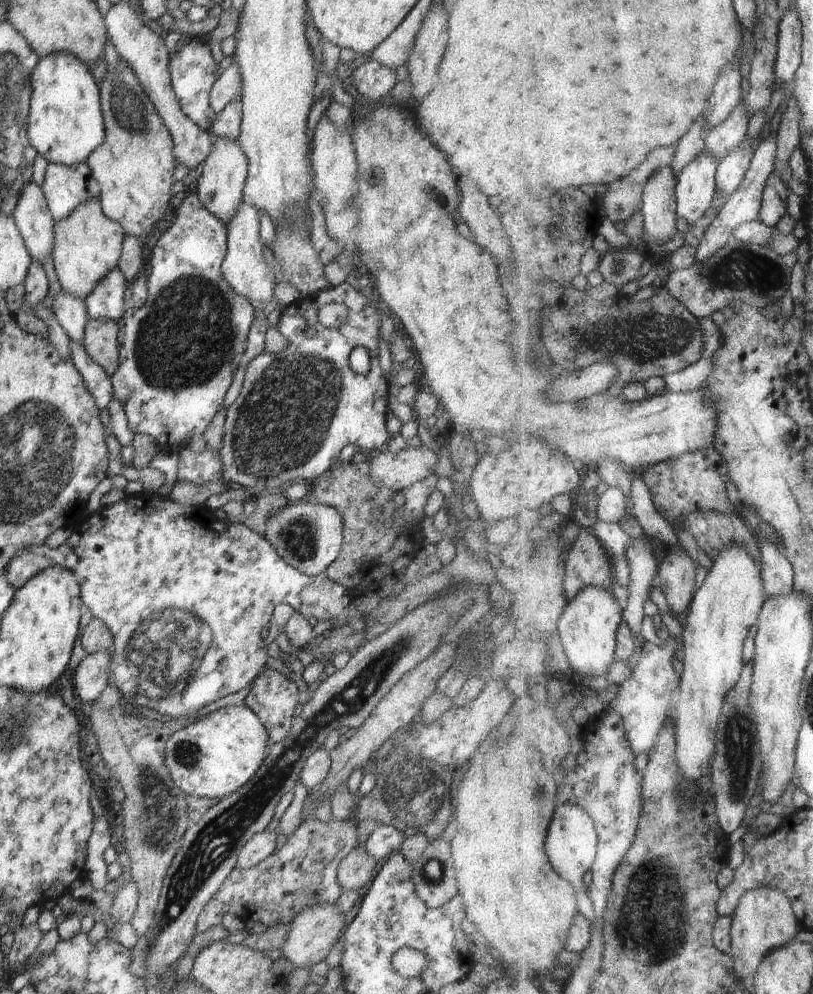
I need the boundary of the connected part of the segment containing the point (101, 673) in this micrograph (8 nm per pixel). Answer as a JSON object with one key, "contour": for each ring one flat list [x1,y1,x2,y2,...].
{"contour":[[112,648,87,654,75,668,72,676,74,694,84,702,94,702,102,694,109,680]]}

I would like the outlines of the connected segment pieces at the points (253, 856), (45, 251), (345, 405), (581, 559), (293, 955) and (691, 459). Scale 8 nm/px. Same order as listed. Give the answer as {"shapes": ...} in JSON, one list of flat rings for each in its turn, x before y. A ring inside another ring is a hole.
{"shapes":[[[267,828,256,833,238,855,236,867,246,870,266,860,276,851,276,837,277,831]],[[33,180,26,183,12,215,31,257,43,266,53,249,54,218,48,210,41,186]],[[344,281,339,285,324,289,320,292,315,292,305,297,302,296,294,304,290,304,284,310,282,310,281,317,278,325,275,326,276,330,282,333,282,336,288,340,288,348,278,353,266,353,256,356,248,364,248,372,246,372,246,378,244,378,243,387,240,394,235,398,235,401,227,408,225,414,225,421,223,426,224,436,222,437,222,446,219,453,221,456,222,470,221,478,228,486,242,487,246,491,256,491,260,495,276,490,282,490,288,486,291,480,306,482,308,484,314,484,314,482,320,478,321,474,324,474,327,470,333,467,333,464,339,459,339,454,344,446,348,444,363,445,364,450,376,446,381,448,383,444,386,444,390,440,390,436,386,431,386,418,388,410,390,410,389,404,392,400,391,388,385,379,382,369,378,364,379,345,378,338,381,330,381,313,373,305,373,302,366,297,361,291,358,291,352,287,349,283],[336,303,344,305,348,309,346,320,340,326,336,328,326,328,320,324,317,320,317,310,324,305],[356,346,363,346,368,350,371,362,371,372,365,375,358,374,350,368,349,356,353,348]],[[582,529,569,550,565,594,574,600,588,585,612,589,615,569,608,548,590,530]],[[318,903,311,907,303,908,295,917,291,923,291,929,287,934,286,942,281,948,281,952,295,968,304,968,307,966,310,968,318,962,325,960,332,946,338,942,343,936,343,932,346,929,345,913,338,911,336,904]],[[714,446,698,449,683,454,679,459,647,467,644,478,650,485,656,506,664,518,678,530,688,528,689,518,696,510,707,511,714,509,725,513,738,513,734,504,728,499,728,481,731,480,729,465]]]}

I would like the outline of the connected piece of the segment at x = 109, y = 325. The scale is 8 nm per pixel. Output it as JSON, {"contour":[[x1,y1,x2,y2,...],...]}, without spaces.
{"contour":[[88,319,84,329,83,347,88,353,88,356,92,360,104,369,104,372,108,376,112,376,113,372,116,372,116,367,118,364,118,325,113,320,108,319]]}

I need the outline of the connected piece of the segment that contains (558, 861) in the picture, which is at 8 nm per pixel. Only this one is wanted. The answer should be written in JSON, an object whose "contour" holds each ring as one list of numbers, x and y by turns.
{"contour":[[562,804,560,812,556,812,556,820,552,824,552,832,548,836,548,854,552,856,552,864,556,870,572,880,572,884,584,886,584,876,592,870,592,864,599,854,599,831,595,820,580,805]]}

